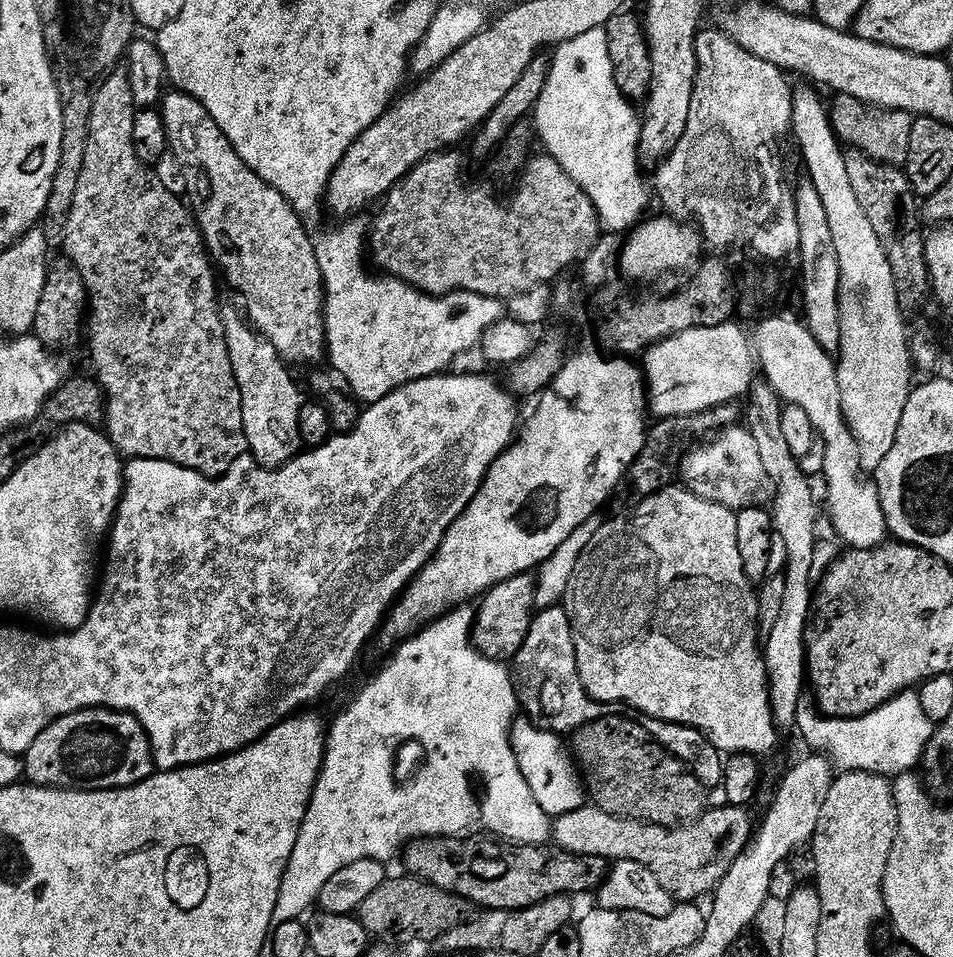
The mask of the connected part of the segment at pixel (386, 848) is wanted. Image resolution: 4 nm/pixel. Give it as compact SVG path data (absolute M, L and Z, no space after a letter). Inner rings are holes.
M459 606L447 612L446 615L441 616L439 620L433 620L427 628L420 629L415 636L403 641L397 647L400 649L389 658L388 665L373 678L372 684L366 685L349 702L348 709L345 712L338 713L336 721L330 724L330 731L327 733L326 747L324 749L324 765L320 771L318 782L314 786L314 794L310 798L310 806L304 815L302 830L298 830L298 842L294 842L294 854L290 854L290 862L284 871L282 886L278 890L278 903L274 905L273 925L307 917L313 911L314 905L319 901L322 886L324 885L322 875L320 876L320 864L350 866L350 862L358 862L359 860L389 862L388 860L394 859L395 856L397 859L398 853L409 842L421 840L424 836L460 836L467 833L464 831L475 822L476 815L479 812L481 822L493 832L489 833L501 841L515 842L517 845L543 844L551 837L553 821L542 810L542 806L538 806L538 798L534 798L530 786L526 786L526 778L522 778L522 770L518 770L518 762L514 758L510 733L512 721L517 719L518 716L518 697L513 673L501 661L491 660L479 654L471 654L472 656L444 656L444 648L466 648L466 650L472 648L473 619L474 612L471 607ZM394 720L400 720L401 737L417 740L424 751L424 760L419 767L419 771L404 783L399 783L395 776L396 751L400 748L401 741L399 739L393 740ZM472 776L481 776L484 779L484 805L481 808L476 805L476 796L472 793Z

